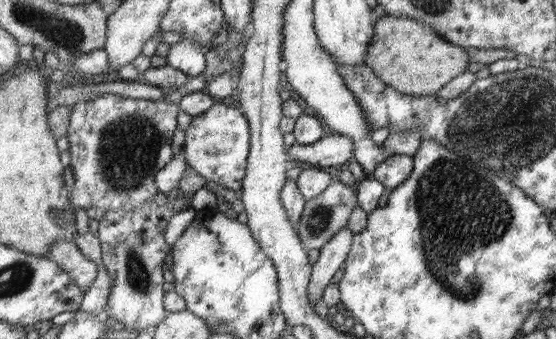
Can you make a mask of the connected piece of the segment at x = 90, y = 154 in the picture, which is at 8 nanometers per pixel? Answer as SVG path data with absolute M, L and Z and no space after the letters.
M113 93L92 95L80 99L71 110L71 119L66 135L68 135L71 155L69 165L70 182L72 184L71 201L77 208L97 207L99 214L118 209L134 210L140 208L148 199L155 197L159 191L154 182L155 173L163 169L172 160L171 141L177 131L177 104L150 99L131 99Z

